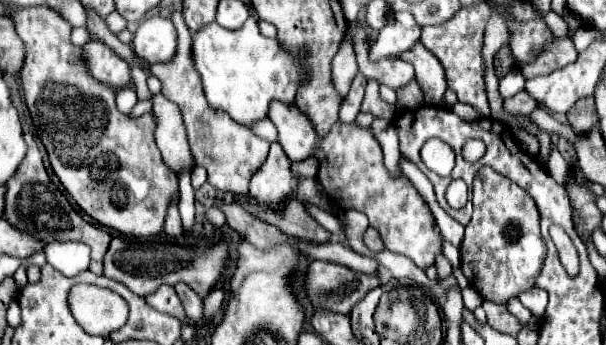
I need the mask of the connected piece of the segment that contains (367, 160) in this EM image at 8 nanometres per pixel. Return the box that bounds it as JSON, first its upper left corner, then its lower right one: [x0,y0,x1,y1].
[269,101,441,269]

